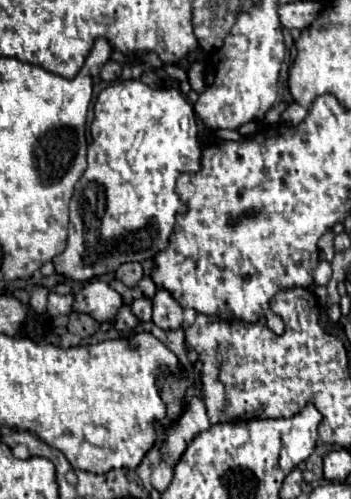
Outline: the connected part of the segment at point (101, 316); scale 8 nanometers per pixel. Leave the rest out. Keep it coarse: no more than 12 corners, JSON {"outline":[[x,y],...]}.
{"outline":[[105,282],[85,284],[73,310],[109,322],[121,296]]}

